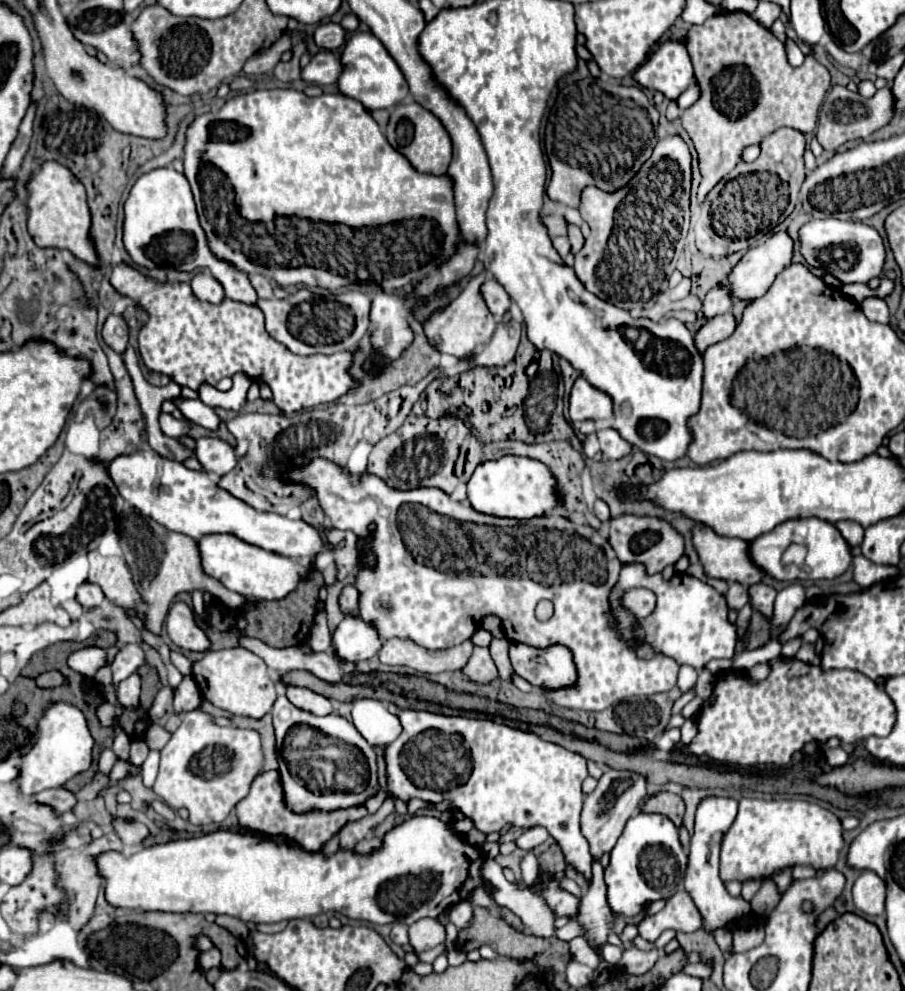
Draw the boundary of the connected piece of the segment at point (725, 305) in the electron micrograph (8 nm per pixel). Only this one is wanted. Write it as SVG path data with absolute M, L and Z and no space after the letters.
M727 284L715 286L707 292L707 296L703 300L703 314L705 314L705 318L725 314L727 310L731 310L735 306L735 302L737 302L737 298L731 294L731 288Z

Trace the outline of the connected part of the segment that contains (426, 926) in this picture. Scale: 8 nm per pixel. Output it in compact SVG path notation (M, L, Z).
M421 918L419 922L409 926L409 944L415 948L417 954L443 944L445 938L445 926L433 918Z

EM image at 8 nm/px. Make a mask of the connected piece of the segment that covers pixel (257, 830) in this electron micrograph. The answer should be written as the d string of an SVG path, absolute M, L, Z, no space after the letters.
M269 770L259 774L255 782L251 784L251 792L237 804L237 818L239 824L253 834L267 834L267 836L285 836L293 840L297 846L303 846L303 850L317 852L323 848L323 844L339 832L347 822L359 820L367 816L365 806L351 806L343 810L333 810L333 812L323 812L323 810L311 810L311 812L293 812L285 800L283 784L281 784L281 774L279 770Z

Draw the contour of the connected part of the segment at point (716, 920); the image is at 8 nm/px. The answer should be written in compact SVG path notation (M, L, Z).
M709 796L699 802L695 812L695 830L691 836L691 852L689 852L689 866L685 874L685 890L693 898L695 906L703 914L705 930L723 928L733 918L745 918L751 912L751 906L743 902L743 898L733 898L727 894L723 880L719 878L719 850L721 840L727 834L729 826L737 816L737 800L725 796Z

